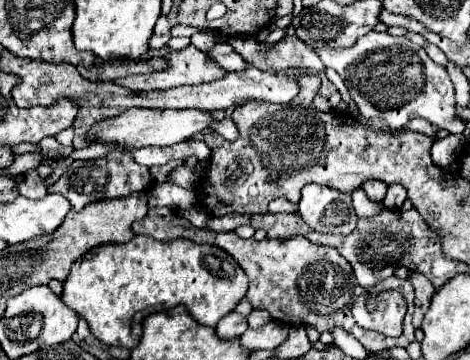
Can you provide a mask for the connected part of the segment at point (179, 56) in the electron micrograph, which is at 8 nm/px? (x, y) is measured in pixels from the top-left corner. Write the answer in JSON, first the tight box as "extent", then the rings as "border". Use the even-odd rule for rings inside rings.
{"extent":[115,45,227,91],"border":[[[189,45],[187,49],[169,53],[167,61],[169,61],[169,69],[165,69],[161,73],[131,75],[131,77],[125,77],[125,79],[115,79],[115,83],[125,85],[131,91],[151,91],[151,89],[171,89],[171,87],[181,87],[181,85],[199,85],[199,83],[223,79],[223,75],[227,75],[227,71],[223,71],[223,67],[219,67],[205,51],[199,51],[195,45]]]}

